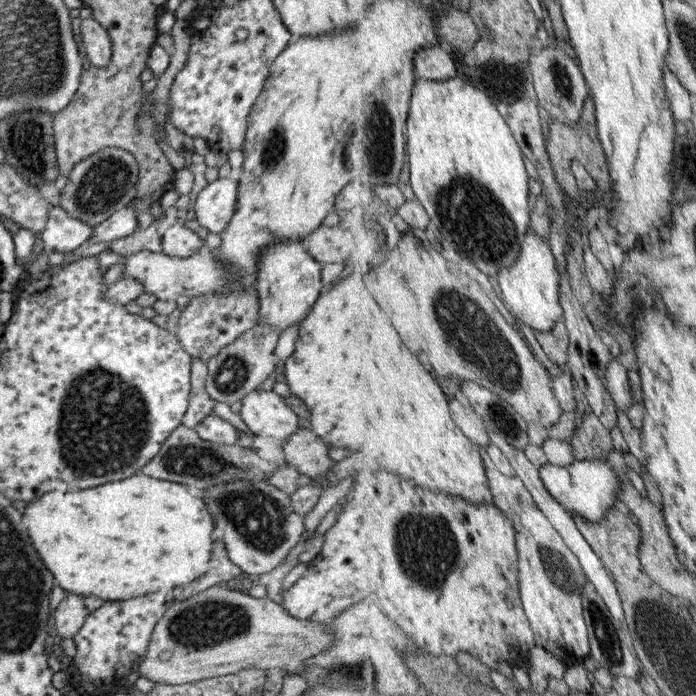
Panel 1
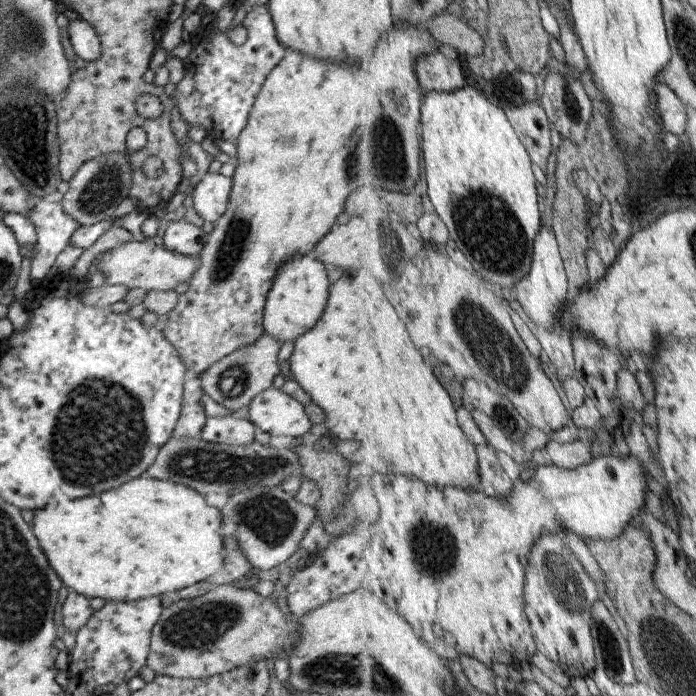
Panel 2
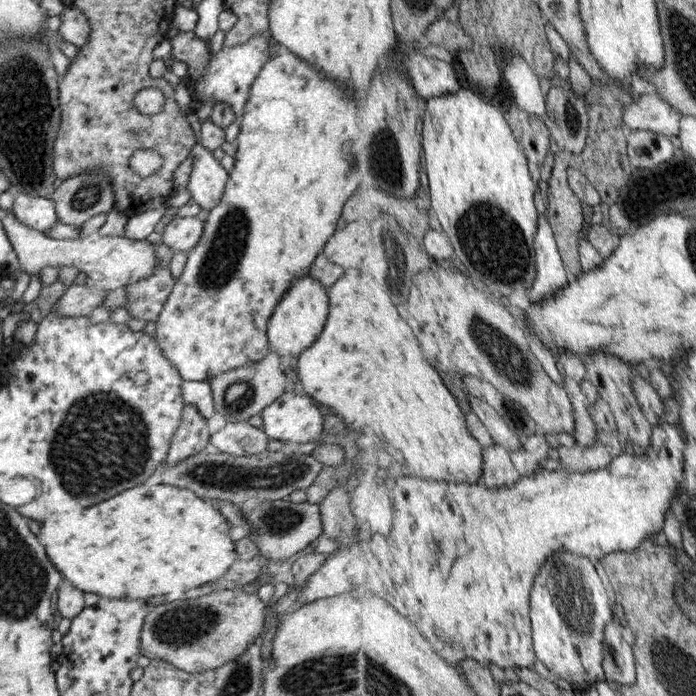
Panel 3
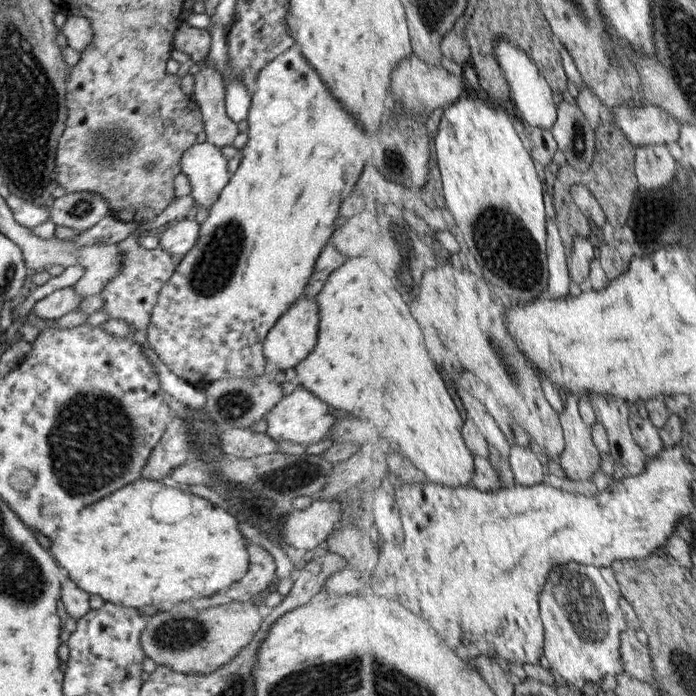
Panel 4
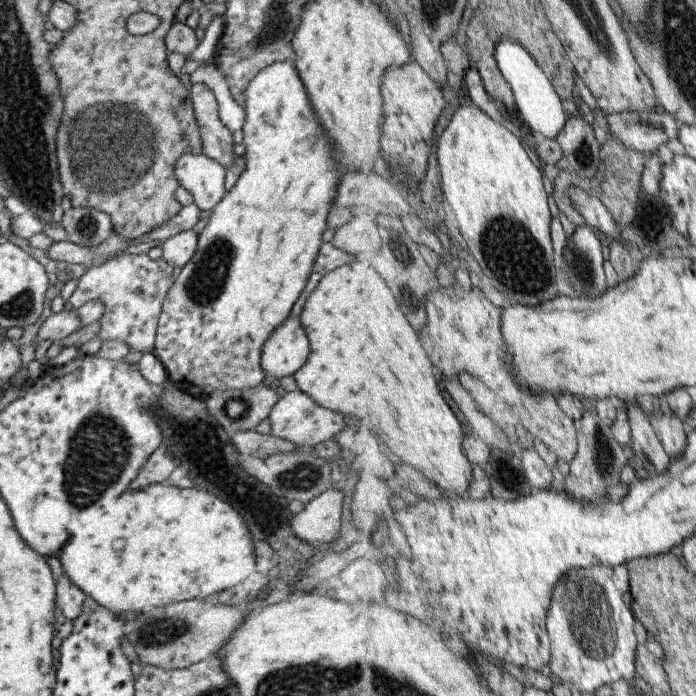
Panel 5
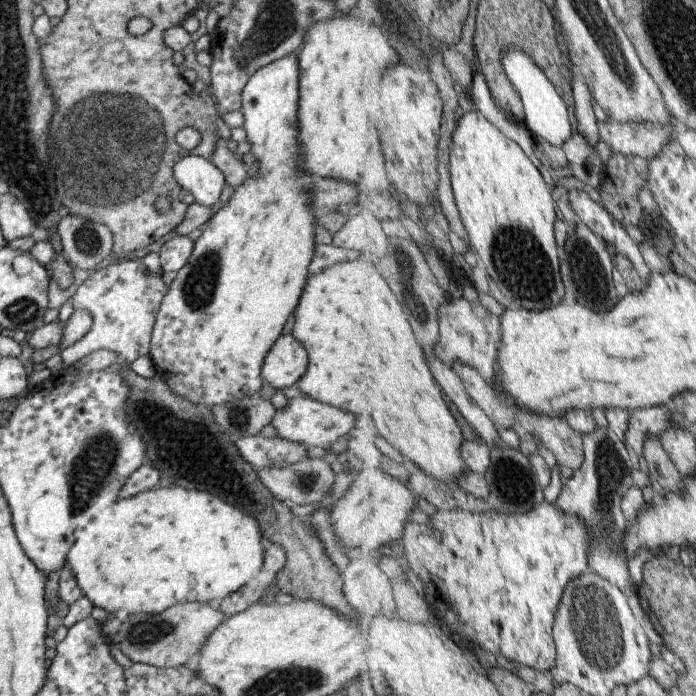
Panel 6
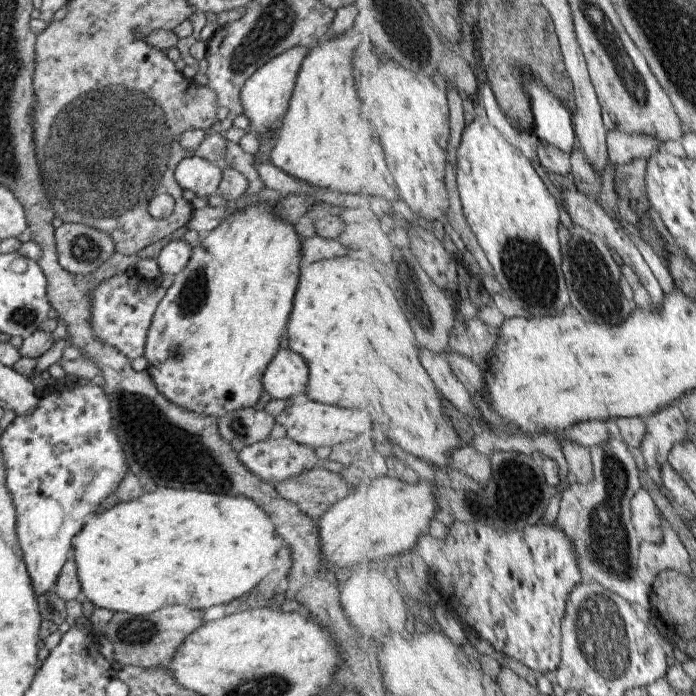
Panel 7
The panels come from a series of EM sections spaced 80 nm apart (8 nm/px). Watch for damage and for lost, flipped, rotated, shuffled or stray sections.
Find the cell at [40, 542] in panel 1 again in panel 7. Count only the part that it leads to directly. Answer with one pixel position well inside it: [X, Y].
[193, 549]

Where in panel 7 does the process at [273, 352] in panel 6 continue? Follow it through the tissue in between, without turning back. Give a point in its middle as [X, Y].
[284, 378]

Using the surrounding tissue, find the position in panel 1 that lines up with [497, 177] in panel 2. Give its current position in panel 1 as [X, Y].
[490, 174]

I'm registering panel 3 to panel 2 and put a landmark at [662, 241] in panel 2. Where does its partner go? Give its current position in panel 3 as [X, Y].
[654, 231]

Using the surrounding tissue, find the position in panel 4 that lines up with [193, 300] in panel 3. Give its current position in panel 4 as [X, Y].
[189, 300]

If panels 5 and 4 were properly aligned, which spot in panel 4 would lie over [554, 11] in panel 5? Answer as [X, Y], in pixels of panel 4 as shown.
[553, 11]

